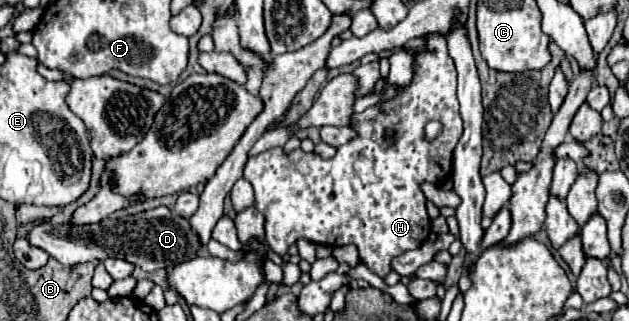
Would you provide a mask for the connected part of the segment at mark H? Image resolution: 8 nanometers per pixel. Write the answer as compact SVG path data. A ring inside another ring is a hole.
M428 35L426 47L430 47L432 53L414 55L414 59L416 59L416 75L414 75L412 83L410 83L408 87L402 87L400 93L398 93L392 101L374 105L374 107L366 109L364 113L356 113L352 119L354 119L354 129L358 129L358 133L360 133L358 139L352 139L352 141L348 141L346 145L338 147L338 151L336 151L336 155L334 155L332 159L322 159L322 157L318 157L316 153L304 153L302 149L296 149L296 151L292 151L290 155L284 155L280 147L268 149L268 151L264 151L264 153L260 153L260 155L248 159L248 163L246 163L246 167L244 167L244 179L254 187L254 193L256 193L256 205L254 205L254 207L256 207L260 213L264 213L264 217L266 217L266 237L264 237L264 239L268 241L268 245L270 245L272 251L276 251L278 255L286 255L288 247L290 247L296 239L300 239L300 237L304 237L304 239L308 239L308 241L312 241L312 243L322 243L322 245L330 245L330 247L338 247L338 245L344 245L344 243L354 243L354 245L358 247L358 251L360 251L360 261L362 261L372 273L376 273L378 277L384 279L384 277L392 271L392 259L394 259L394 257L398 257L398 255L404 253L404 251L410 251L410 249L420 247L420 245L428 239L428 235L430 235L430 217L428 217L428 213L426 213L426 197L424 197L424 193L422 193L422 189L420 189L420 183L422 183L422 181L430 181L430 183L438 185L438 183L442 183L446 177L450 177L450 171L452 171L452 151L454 151L456 141L460 139L460 133L462 133L462 117L460 117L458 99L456 99L456 69L454 69L452 57L448 55L446 39L444 39L442 35ZM432 119L436 119L436 121L442 123L442 133L440 133L440 137L436 137L432 143L428 143L428 141L422 139L422 135L424 135L424 125L426 125L428 121L432 121Z

